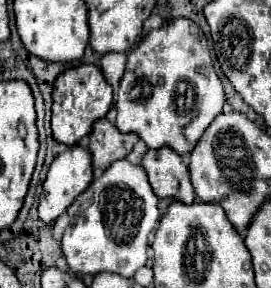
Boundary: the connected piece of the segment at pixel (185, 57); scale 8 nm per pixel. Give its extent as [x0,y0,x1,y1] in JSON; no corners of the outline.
[116,19,224,155]

